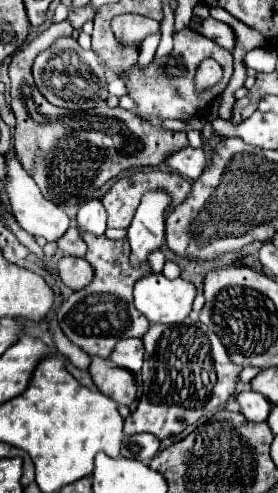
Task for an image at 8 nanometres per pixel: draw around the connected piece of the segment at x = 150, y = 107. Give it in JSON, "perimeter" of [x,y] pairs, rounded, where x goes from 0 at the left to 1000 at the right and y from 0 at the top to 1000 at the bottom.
{"perimeter":[[[658,57],[651,65],[637,65],[622,73],[622,81],[629,81],[622,101],[601,114],[572,118],[565,126],[536,130],[536,138],[522,146],[500,142],[500,134],[486,134],[464,150],[442,154],[442,162],[464,174],[464,195],[493,207],[500,235],[529,239],[543,247],[579,247],[601,239],[687,243],[737,223],[752,203],[773,195],[773,191],[709,191],[709,183],[701,183],[701,146],[737,118],[766,118],[802,138],[802,162],[788,166],[802,174],[795,183],[809,183],[809,174],[838,150],[831,105],[802,101],[795,93],[773,93],[773,85],[759,85],[752,77],[730,77],[716,65],[701,65],[687,57]]]}

